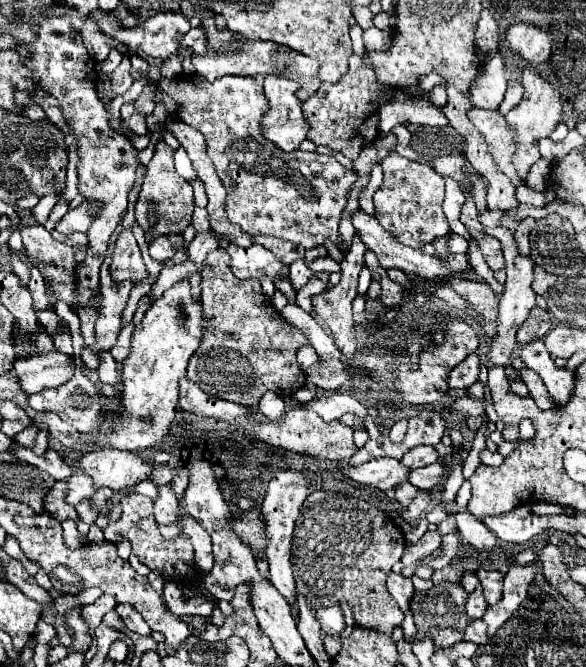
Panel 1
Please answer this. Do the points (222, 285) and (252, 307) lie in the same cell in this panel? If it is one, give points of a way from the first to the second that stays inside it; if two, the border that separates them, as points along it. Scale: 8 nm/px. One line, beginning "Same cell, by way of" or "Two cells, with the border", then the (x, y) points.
Same cell, by way of (232, 301)

